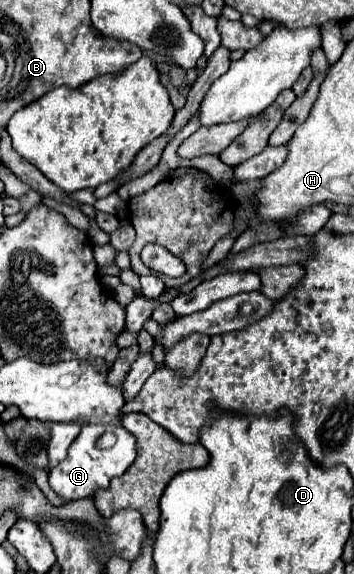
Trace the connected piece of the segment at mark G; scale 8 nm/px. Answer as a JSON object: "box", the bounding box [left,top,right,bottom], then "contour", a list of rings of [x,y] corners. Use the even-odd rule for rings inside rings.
{"box":[50,425,136,499],"contour":[[[84,425],[80,435],[74,439],[74,443],[68,449],[68,457],[64,461],[58,463],[58,467],[54,467],[50,471],[50,487],[64,499],[84,499],[84,497],[92,497],[96,489],[104,489],[108,487],[112,477],[120,477],[136,459],[136,437],[132,433],[128,433],[122,425],[116,431],[118,441],[108,447],[108,449],[98,449],[96,441],[102,437],[106,429],[102,429],[102,425]]]}

